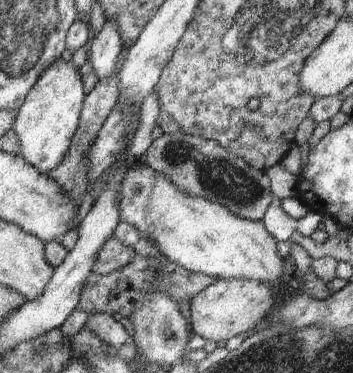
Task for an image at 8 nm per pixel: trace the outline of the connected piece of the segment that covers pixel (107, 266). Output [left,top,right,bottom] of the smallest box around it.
[92,237,136,275]

